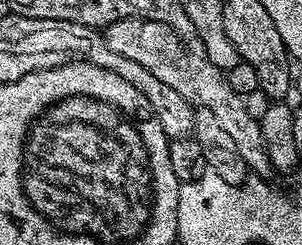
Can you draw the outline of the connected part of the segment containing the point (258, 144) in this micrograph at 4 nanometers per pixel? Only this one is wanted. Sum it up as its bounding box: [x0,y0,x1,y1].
[103,16,270,170]

